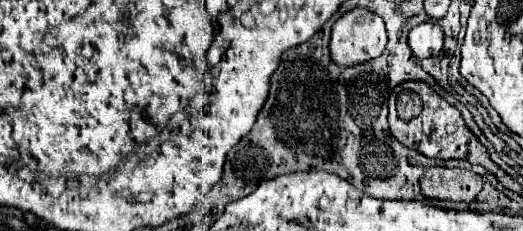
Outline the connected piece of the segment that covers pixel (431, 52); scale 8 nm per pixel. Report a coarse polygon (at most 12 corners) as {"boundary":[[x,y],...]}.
{"boundary":[[435,21],[409,31],[409,47],[419,57],[435,57],[443,29]]}

